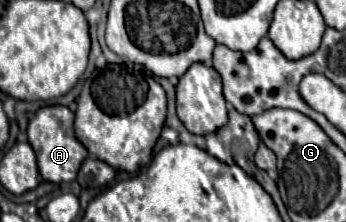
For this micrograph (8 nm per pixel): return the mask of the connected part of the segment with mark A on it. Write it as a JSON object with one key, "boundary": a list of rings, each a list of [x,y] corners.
{"boundary":[[[63,105],[39,109],[27,127],[29,145],[37,155],[37,165],[43,181],[49,183],[69,183],[77,177],[81,163],[87,157],[87,149],[73,135],[73,113]]]}

